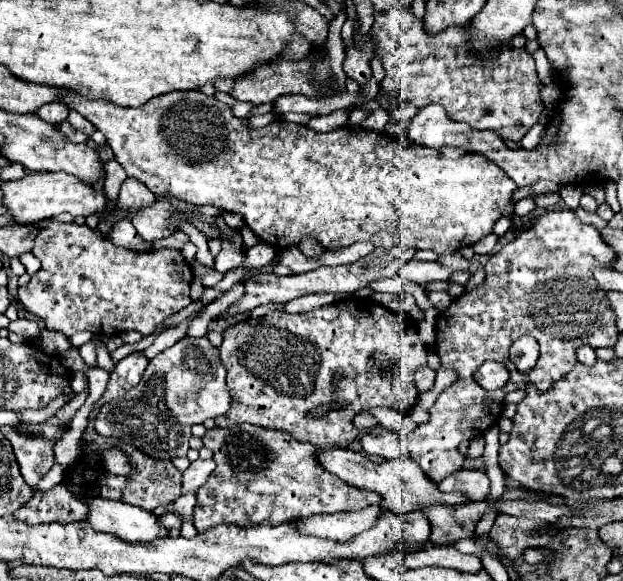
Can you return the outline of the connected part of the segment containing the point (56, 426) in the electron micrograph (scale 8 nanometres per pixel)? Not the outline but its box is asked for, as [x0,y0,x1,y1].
[17,387,89,441]

